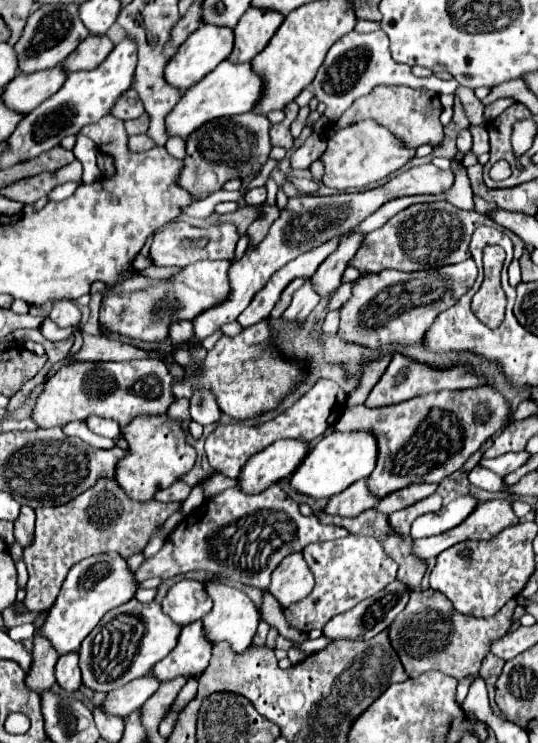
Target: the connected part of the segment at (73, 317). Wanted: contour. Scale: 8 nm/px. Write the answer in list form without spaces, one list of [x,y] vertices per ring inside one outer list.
[[[64,298],[64,300],[54,302],[50,310],[50,320],[54,320],[60,328],[70,328],[80,322],[80,310],[72,300]]]

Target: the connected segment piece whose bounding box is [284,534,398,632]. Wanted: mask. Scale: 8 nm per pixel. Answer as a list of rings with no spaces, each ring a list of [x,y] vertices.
[[[350,534],[346,538],[332,542],[308,544],[302,550],[302,554],[316,578],[316,586],[304,600],[284,610],[288,624],[300,632],[308,632],[312,628],[322,630],[332,616],[350,610],[358,602],[374,596],[376,592],[380,592],[382,588],[386,588],[390,582],[396,580],[398,564],[390,556],[386,556],[380,542],[370,536]]]

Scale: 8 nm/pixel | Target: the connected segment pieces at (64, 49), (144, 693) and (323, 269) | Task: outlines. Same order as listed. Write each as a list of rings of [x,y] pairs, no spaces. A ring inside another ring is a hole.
[[[40,6],[26,22],[26,28],[20,40],[14,44],[14,52],[18,56],[18,68],[24,74],[32,74],[38,70],[48,70],[58,66],[84,38],[88,36],[86,26],[78,18],[78,6]]]
[[[144,676],[140,680],[132,680],[132,684],[126,684],[124,688],[116,688],[106,694],[100,708],[112,716],[126,718],[134,710],[138,710],[156,690],[160,682],[154,676]]]
[[[352,234],[342,238],[336,252],[332,252],[316,270],[312,276],[312,286],[320,294],[320,298],[326,298],[330,292],[338,290],[340,276],[348,264],[348,260],[356,254],[356,248],[360,248],[364,234]]]

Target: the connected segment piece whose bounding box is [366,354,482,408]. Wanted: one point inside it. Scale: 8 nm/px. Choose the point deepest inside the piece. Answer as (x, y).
(403, 379)

